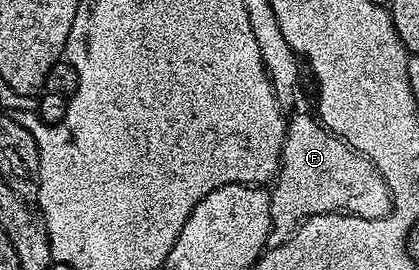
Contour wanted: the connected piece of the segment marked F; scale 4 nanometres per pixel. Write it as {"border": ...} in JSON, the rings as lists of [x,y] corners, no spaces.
{"border":[[[297,113],[288,118],[281,152],[281,170],[277,172],[271,185],[271,231],[267,235],[266,250],[279,247],[291,237],[308,217],[324,213],[349,213],[352,217],[361,217],[365,221],[382,221],[393,209],[393,200],[389,194],[383,175],[362,153],[357,153],[341,137],[330,133],[316,116],[308,117]]]}

